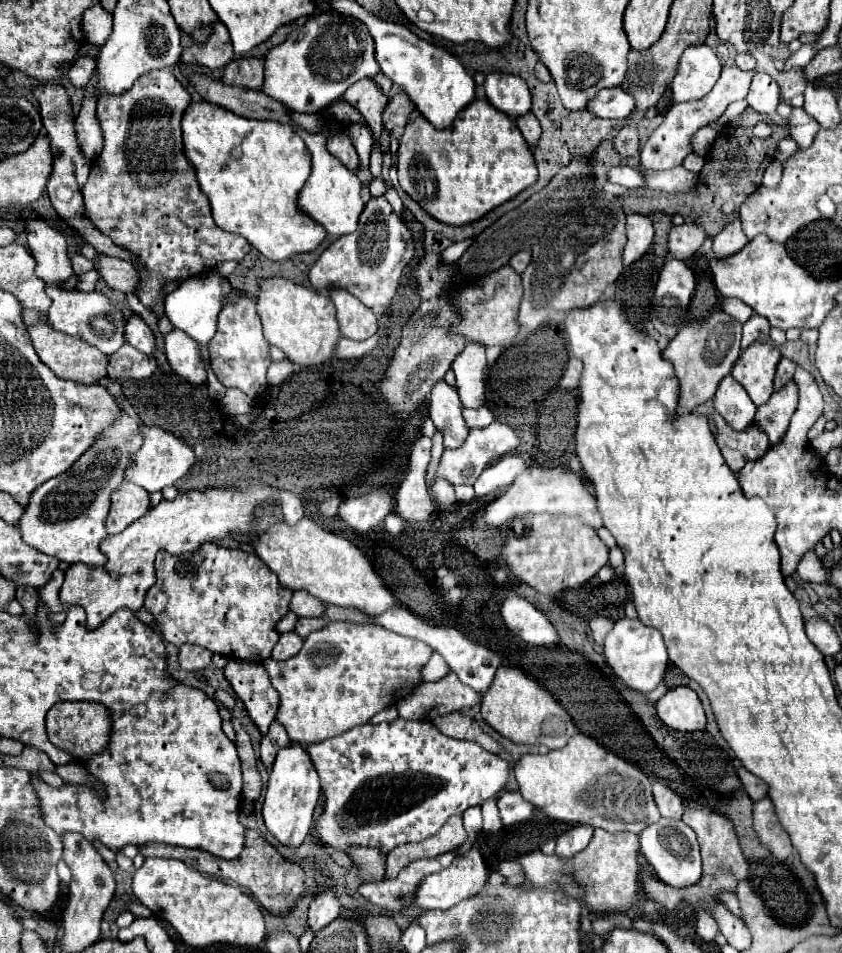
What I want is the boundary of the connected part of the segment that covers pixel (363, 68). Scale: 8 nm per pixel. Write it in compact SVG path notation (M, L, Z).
M317 14L311 16L303 28L293 30L283 44L267 52L265 82L261 86L261 92L275 98L291 112L319 114L331 102L341 98L351 84L355 84L361 78L373 78L377 72L379 72L379 64L375 60L375 44L371 40L371 34L367 32L367 26L361 20L349 16L337 16L337 14Z

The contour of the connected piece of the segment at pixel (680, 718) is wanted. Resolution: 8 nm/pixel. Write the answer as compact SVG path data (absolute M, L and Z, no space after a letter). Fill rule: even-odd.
M679 686L675 690L669 690L663 698L655 704L659 720L679 732L697 732L705 730L705 712L701 706L699 696L689 686Z

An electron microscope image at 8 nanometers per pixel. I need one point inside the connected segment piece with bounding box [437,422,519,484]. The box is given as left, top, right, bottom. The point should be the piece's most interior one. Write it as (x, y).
(483, 446)

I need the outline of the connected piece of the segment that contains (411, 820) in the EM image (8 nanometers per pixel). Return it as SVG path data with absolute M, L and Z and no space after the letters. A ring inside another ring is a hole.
M395 718L391 722L381 722L381 724L361 724L355 726L339 736L321 740L321 742L313 742L313 744L305 744L305 752L309 754L319 780L321 780L321 794L323 794L323 814L319 816L317 824L311 828L311 838L319 844L319 846L333 846L341 852L347 852L349 846L371 846L371 848L379 848L383 854L389 854L395 846L401 844L409 844L409 842L423 842L425 838L433 836L445 822L449 816L455 814L463 814L469 806L479 806L483 800L495 796L501 788L505 788L507 784L507 762L503 758L499 758L497 754L491 754L487 750L483 750L479 744L469 742L469 740L457 740L457 738L449 738L445 734L441 734L429 720L403 720L403 718Z

